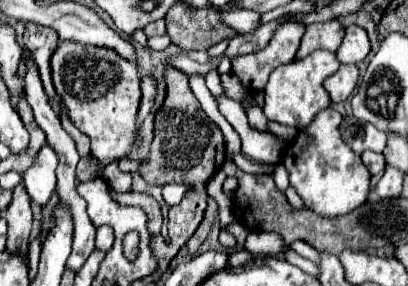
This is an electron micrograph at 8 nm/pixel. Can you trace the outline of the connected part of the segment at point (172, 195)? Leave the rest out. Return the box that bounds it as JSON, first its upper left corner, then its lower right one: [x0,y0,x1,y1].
[163,184,189,206]

